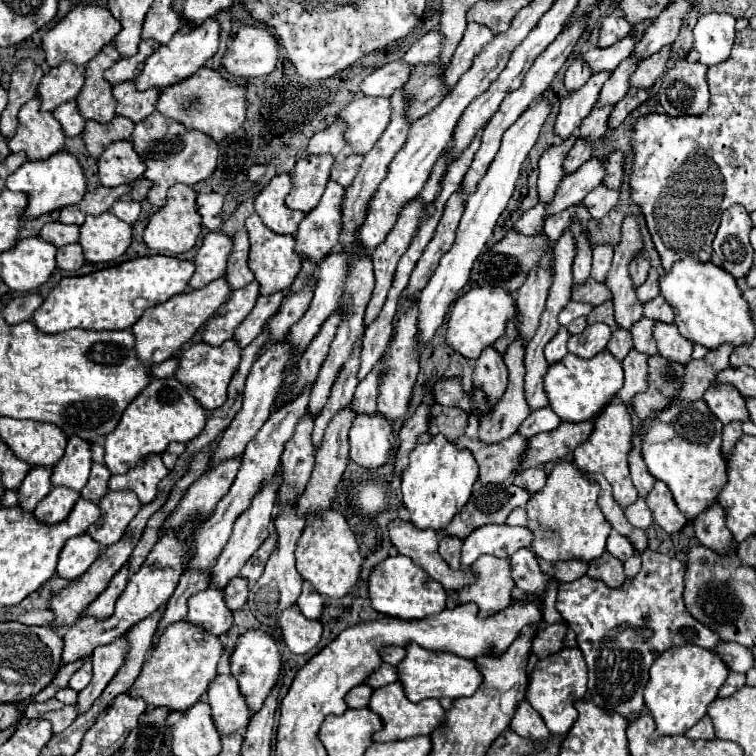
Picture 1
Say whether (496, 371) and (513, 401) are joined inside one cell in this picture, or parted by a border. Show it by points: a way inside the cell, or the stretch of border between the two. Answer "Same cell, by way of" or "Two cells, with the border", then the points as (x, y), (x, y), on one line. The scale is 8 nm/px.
Two cells, with the border (489, 410), (496, 406), (496, 403), (502, 399), (503, 394), (508, 388), (509, 371), (503, 356)

